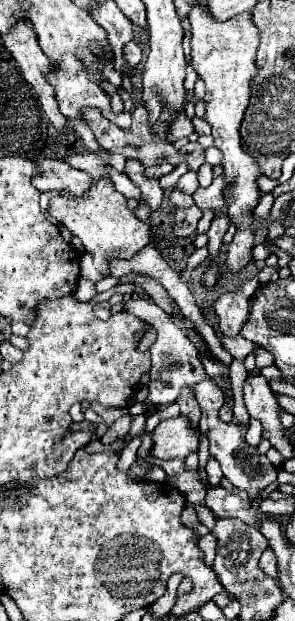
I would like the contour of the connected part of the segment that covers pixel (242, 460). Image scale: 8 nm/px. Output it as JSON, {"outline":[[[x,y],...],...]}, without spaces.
{"outline":[[[206,378],[198,384],[192,386],[194,390],[194,398],[200,404],[202,416],[200,416],[200,432],[208,434],[210,440],[210,454],[220,462],[224,476],[232,482],[232,486],[246,490],[250,494],[250,498],[254,500],[258,496],[258,492],[266,490],[270,484],[276,482],[276,472],[272,470],[272,464],[266,456],[262,456],[256,448],[248,446],[246,440],[242,440],[242,432],[240,432],[240,424],[234,422],[220,422],[218,420],[218,410],[224,404],[224,394],[222,390],[216,386],[216,382],[212,378]]]}

